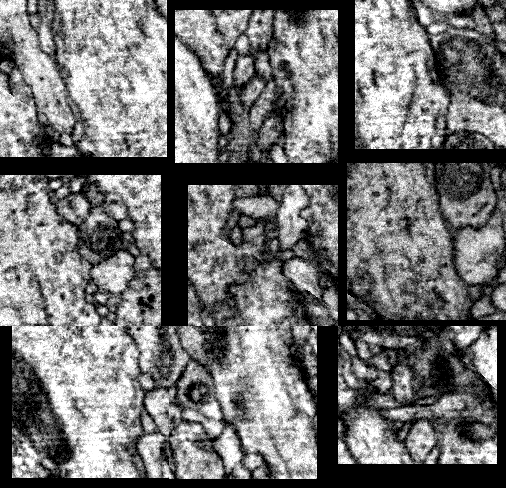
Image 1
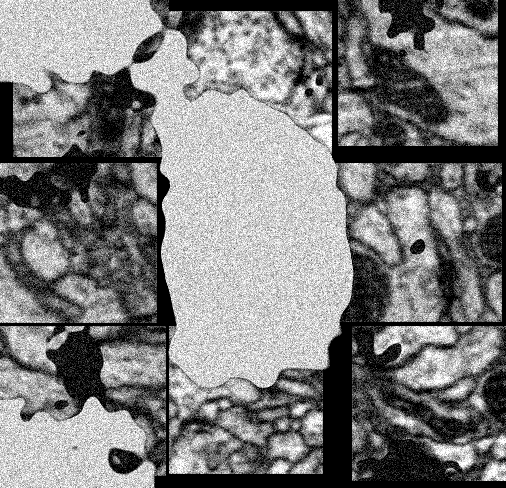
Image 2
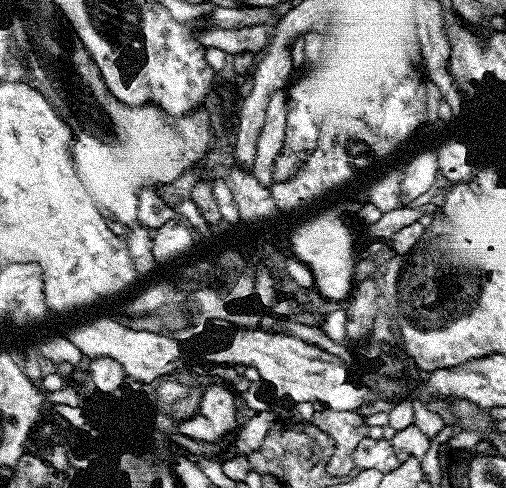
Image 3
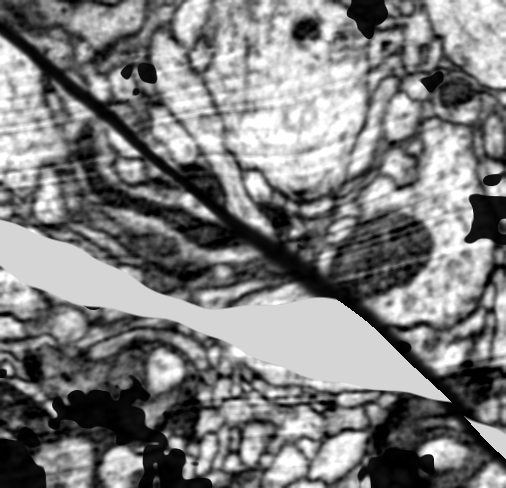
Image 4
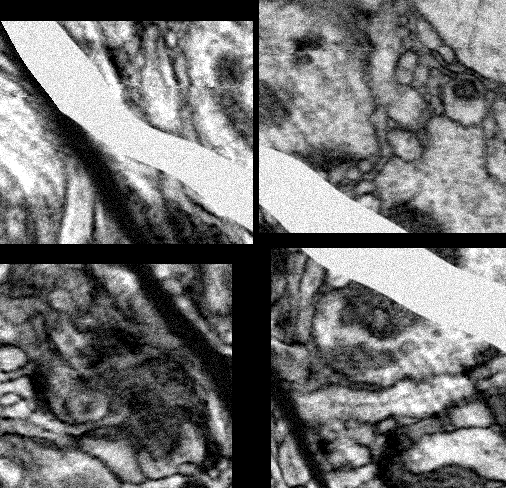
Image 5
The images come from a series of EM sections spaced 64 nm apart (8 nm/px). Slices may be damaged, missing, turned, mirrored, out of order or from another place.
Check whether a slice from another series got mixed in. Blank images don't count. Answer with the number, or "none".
1

